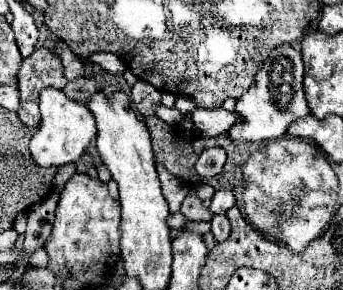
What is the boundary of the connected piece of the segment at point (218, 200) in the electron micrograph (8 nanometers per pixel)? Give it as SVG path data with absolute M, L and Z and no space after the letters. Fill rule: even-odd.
M217 190L211 200L211 212L213 214L225 214L229 208L235 206L235 196L231 190Z

